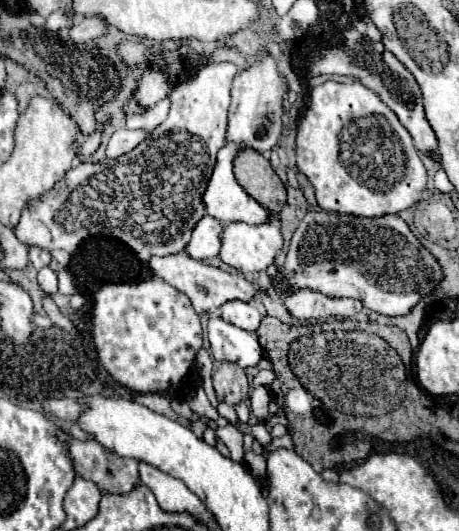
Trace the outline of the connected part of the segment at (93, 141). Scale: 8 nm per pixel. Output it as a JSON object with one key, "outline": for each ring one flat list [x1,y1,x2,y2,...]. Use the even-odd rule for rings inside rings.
{"outline":[[96,129,92,135,88,135,88,137,86,137,86,141,84,141,84,143,82,143,82,147,80,147,80,155,90,157,92,153,96,153,98,145,100,145,100,129]]}

